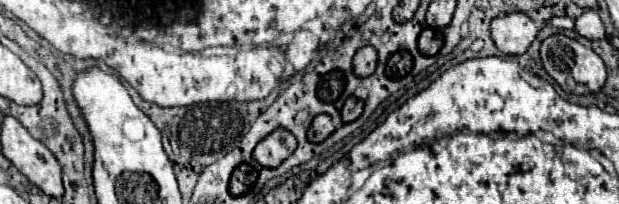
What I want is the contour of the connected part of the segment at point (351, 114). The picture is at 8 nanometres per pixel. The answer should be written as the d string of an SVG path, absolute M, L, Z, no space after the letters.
M351 96L351 98L345 102L343 110L341 110L341 120L343 120L345 124L349 124L349 122L357 120L357 118L361 116L361 112L363 112L363 100Z

